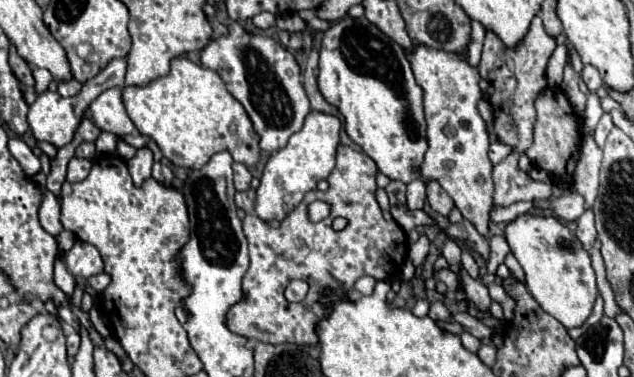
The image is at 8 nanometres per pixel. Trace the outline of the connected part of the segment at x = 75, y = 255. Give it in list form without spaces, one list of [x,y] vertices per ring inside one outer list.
[[[79,239],[75,241],[73,249],[67,253],[65,265],[75,277],[83,277],[83,279],[103,273],[103,259],[99,251],[93,245]]]

